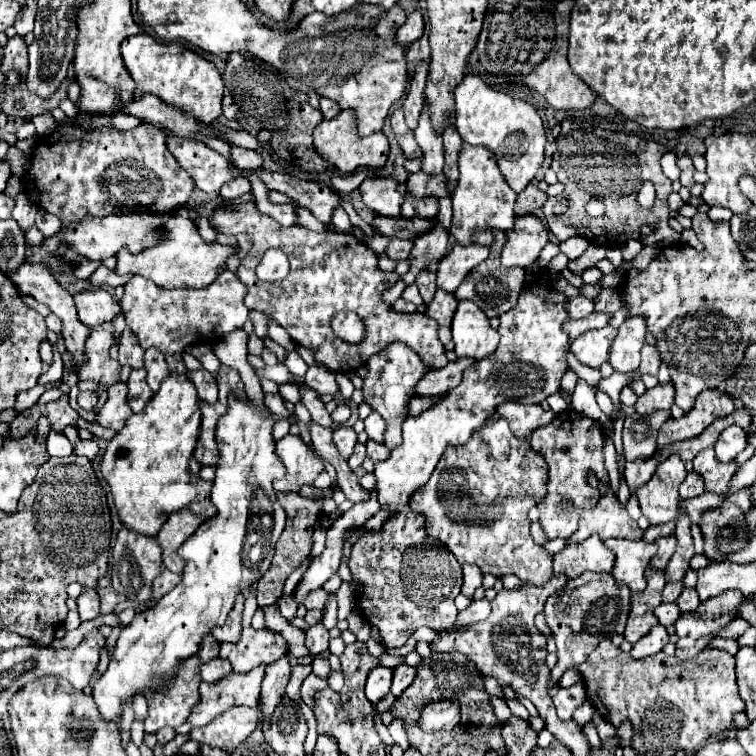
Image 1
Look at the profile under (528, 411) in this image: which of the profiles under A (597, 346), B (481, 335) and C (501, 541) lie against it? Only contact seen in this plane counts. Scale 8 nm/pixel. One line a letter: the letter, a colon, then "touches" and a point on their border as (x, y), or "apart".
A: apart
B: apart
C: touches (509, 427)

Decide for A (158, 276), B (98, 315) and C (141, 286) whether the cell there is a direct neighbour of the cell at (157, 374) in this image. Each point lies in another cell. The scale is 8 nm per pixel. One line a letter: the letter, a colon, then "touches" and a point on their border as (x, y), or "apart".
A: apart
B: apart
C: touches (157, 349)

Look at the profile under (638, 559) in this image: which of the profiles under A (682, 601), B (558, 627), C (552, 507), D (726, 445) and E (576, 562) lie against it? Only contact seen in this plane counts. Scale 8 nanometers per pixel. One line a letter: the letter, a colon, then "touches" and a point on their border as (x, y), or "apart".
A: apart
B: touches (621, 583)
C: apart
D: apart
E: touches (613, 554)

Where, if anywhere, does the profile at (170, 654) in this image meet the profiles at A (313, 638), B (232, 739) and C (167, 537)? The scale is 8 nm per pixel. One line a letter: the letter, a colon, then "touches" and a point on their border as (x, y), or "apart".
A: apart
B: apart
C: touches (194, 531)

